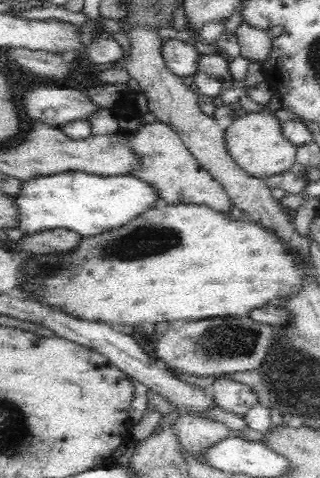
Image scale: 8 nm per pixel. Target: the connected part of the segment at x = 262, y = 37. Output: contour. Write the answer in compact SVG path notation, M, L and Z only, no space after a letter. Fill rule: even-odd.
M242 23L236 32L241 56L252 62L263 62L270 52L270 41L279 29L258 30Z

